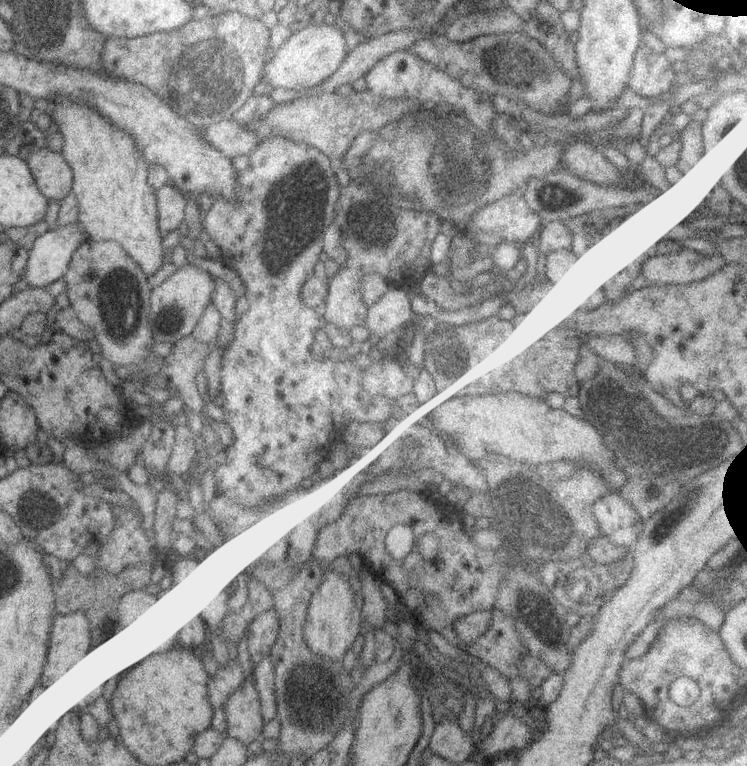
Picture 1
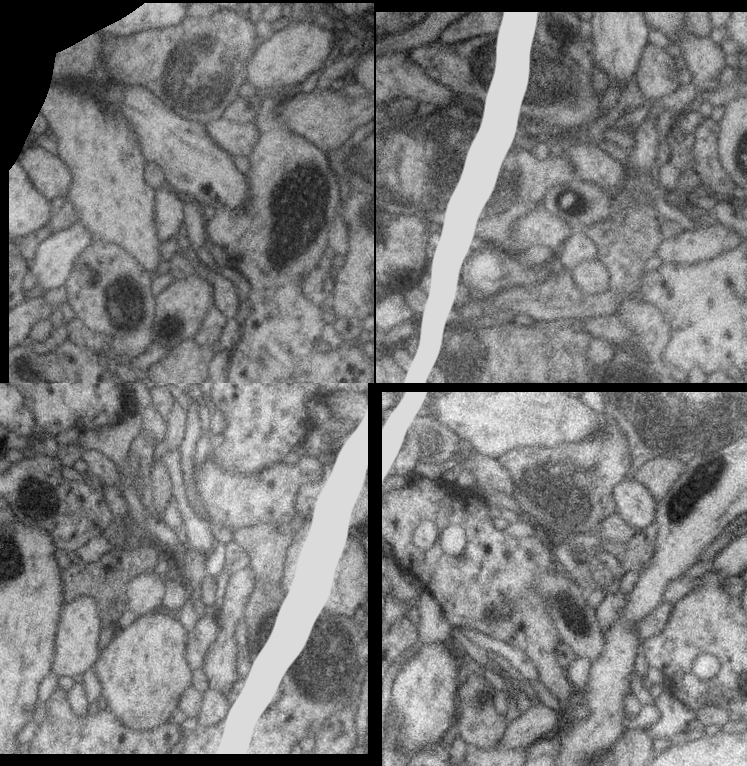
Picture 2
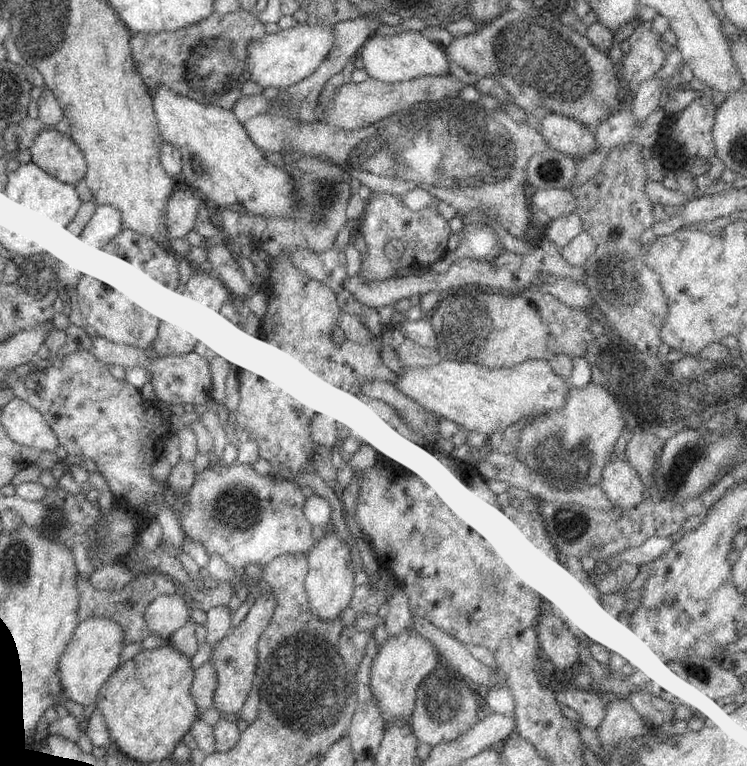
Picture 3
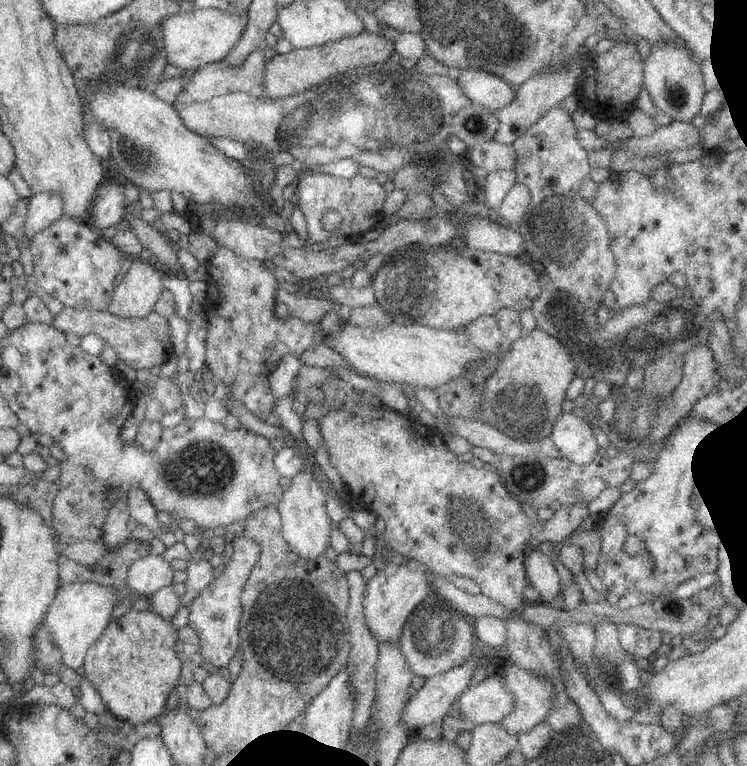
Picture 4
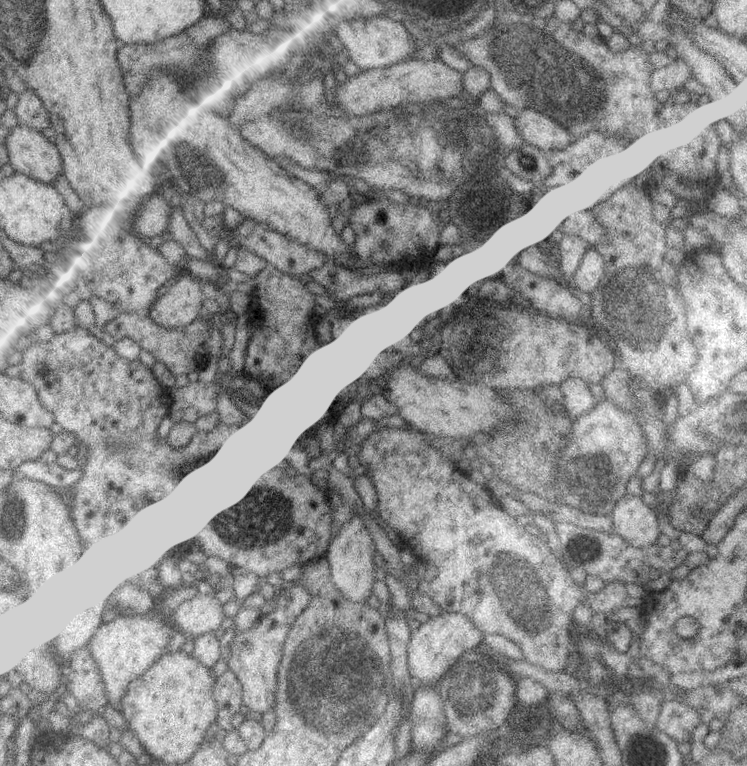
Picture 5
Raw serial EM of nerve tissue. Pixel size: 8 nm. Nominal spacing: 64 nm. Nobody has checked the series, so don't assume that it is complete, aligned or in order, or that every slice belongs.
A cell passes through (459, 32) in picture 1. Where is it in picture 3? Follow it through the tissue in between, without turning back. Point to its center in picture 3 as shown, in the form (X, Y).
(487, 4)

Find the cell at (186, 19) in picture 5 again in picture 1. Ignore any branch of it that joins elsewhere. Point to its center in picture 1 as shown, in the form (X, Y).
(120, 2)

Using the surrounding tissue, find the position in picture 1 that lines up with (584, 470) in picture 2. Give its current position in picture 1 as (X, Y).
(567, 485)

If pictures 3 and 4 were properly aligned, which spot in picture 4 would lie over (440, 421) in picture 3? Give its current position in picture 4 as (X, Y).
(390, 382)

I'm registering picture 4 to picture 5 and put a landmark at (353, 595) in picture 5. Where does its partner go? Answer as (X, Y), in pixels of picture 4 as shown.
(308, 545)

